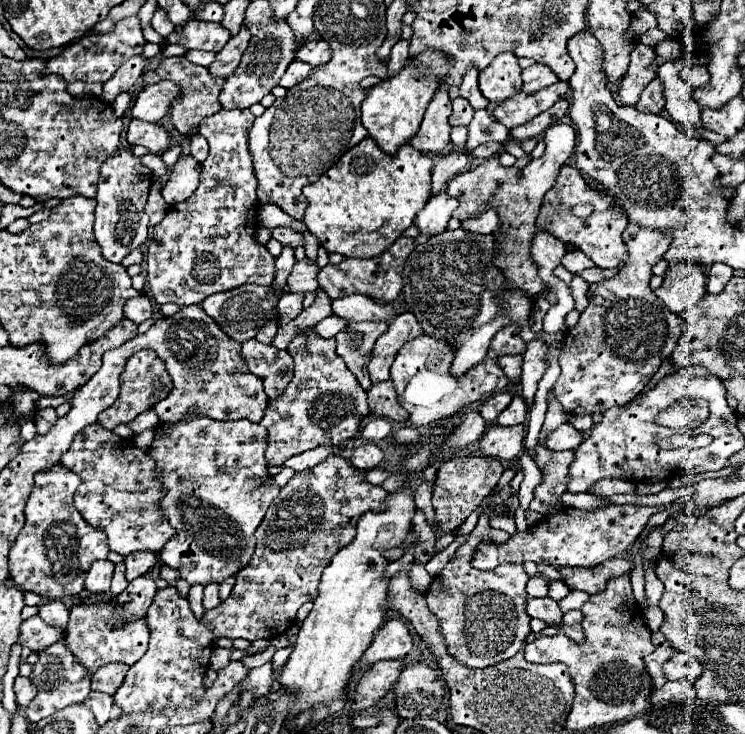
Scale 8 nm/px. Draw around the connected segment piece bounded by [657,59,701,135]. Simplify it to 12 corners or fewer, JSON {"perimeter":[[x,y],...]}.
{"perimeter":[[683,59],[667,61],[657,75],[665,109],[691,135],[701,107],[679,77]]}

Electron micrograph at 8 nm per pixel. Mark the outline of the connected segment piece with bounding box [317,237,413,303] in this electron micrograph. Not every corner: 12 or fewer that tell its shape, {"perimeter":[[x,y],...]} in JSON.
{"perimeter":[[399,237],[369,259],[325,265],[317,279],[331,297],[397,299],[413,239]]}

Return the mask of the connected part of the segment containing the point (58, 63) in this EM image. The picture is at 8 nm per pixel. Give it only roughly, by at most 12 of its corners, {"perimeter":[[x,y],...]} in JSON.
{"perimeter":[[139,17],[47,61],[67,83],[105,83],[147,41]]}

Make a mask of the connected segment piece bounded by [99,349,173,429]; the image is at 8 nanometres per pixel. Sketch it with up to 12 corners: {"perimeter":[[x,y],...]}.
{"perimeter":[[137,351],[119,399],[99,415],[105,429],[133,421],[169,395],[163,359]]}

